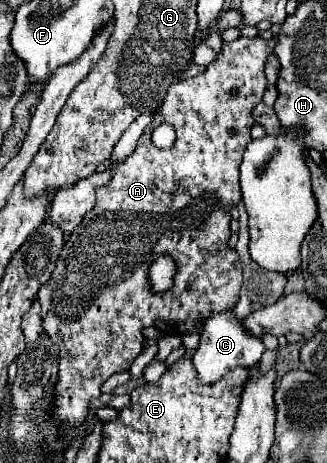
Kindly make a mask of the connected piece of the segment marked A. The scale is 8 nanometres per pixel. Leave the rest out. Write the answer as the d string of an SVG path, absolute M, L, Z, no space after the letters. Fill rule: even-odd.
M238 38L230 44L224 44L222 46L222 52L220 52L220 58L214 60L212 64L206 66L206 72L202 72L200 76L194 76L194 78L188 78L188 80L180 80L176 84L172 84L168 88L168 94L166 94L166 100L160 108L160 122L168 122L176 128L176 142L172 148L168 150L158 150L152 140L150 140L150 134L152 134L152 126L148 126L144 130L144 134L140 136L140 142L136 146L136 150L124 158L124 162L116 164L112 168L112 178L106 186L100 186L96 188L96 206L84 216L82 224L70 234L70 238L66 240L66 244L62 246L60 250L60 256L58 256L58 262L56 262L56 268L50 276L50 280L46 284L40 286L38 290L38 300L42 304L42 320L44 320L44 330L46 334L58 334L54 336L54 344L58 348L58 378L56 378L56 384L54 384L54 394L56 394L56 402L52 402L52 430L60 432L62 428L66 428L68 424L68 430L74 430L78 424L84 422L86 414L88 414L88 404L90 400L98 398L102 392L100 392L100 386L116 372L126 372L130 370L130 364L136 360L136 356L142 352L144 348L144 334L142 330L148 328L148 326L170 326L170 330L174 334L188 334L192 332L196 326L204 326L206 318L210 314L220 314L220 312L226 312L226 310L232 310L238 302L238 294L240 294L240 288L242 288L242 264L240 264L240 258L236 254L236 250L228 248L228 240L230 240L230 210L232 206L236 206L240 200L242 200L242 194L240 194L240 182L238 182L238 166L240 166L240 158L248 146L248 142L252 140L250 138L250 128L254 126L252 122L252 106L260 104L262 102L262 94L266 90L266 78L264 78L264 66L266 66L266 60L268 56L274 52L274 46L276 46L276 40L264 40L264 38ZM232 88L240 88L240 96L234 96L230 94ZM156 256L170 256L176 264L176 272L174 272L174 278L172 278L172 288L166 290L166 292L154 292L152 286L150 286L150 278L148 278L148 270L150 270L150 264L156 260Z

